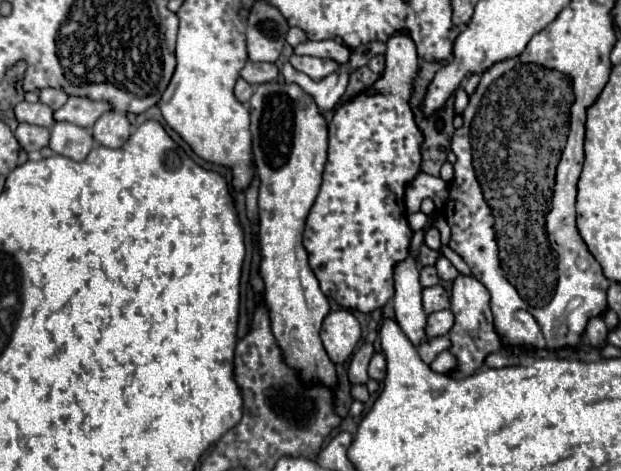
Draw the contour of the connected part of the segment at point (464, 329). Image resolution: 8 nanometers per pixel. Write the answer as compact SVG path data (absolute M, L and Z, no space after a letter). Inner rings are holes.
M458 274L454 278L452 308L450 310L456 316L456 322L454 322L452 330L448 332L448 336L452 340L450 352L458 358L458 368L452 370L452 376L466 378L466 376L472 376L484 364L484 358L490 352L502 350L502 342L494 330L494 320L492 320L492 312L490 312L490 294L476 278L464 276L464 274Z

